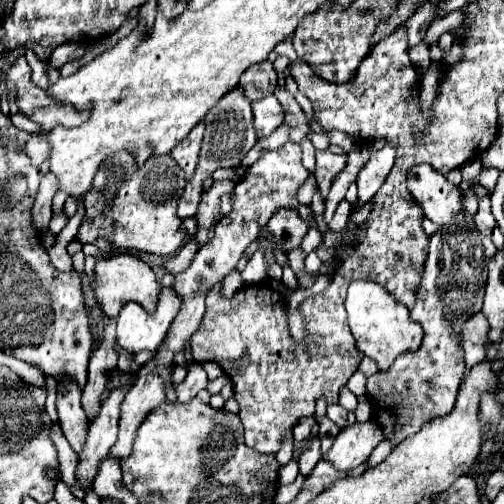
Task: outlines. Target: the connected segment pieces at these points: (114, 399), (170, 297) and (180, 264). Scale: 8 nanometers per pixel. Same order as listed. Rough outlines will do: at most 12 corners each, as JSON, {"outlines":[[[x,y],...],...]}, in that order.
{"outlines":[[[132,383],[110,393],[90,425],[70,491],[84,499],[116,443],[120,403]],[[162,287],[154,313],[128,303],[118,315],[116,343],[134,353],[156,351],[182,307]],[[186,243],[178,255],[162,263],[168,273],[186,271],[198,249],[196,243]]]}

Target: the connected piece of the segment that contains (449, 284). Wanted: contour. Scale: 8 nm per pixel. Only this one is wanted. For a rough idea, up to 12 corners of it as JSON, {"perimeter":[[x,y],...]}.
{"perimeter":[[478,229],[434,233],[410,311],[416,353],[368,377],[396,447],[450,413],[460,331],[482,309],[496,247]]}

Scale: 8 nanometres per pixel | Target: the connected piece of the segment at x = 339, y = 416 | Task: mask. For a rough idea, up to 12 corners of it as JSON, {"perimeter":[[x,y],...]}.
{"perimeter":[[328,405],[328,417],[338,427],[346,425],[346,411],[342,405]]}

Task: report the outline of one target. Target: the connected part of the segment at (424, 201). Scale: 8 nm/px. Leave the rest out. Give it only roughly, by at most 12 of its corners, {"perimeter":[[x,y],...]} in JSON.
{"perimeter":[[430,165],[408,173],[424,215],[454,225],[462,191]]}

